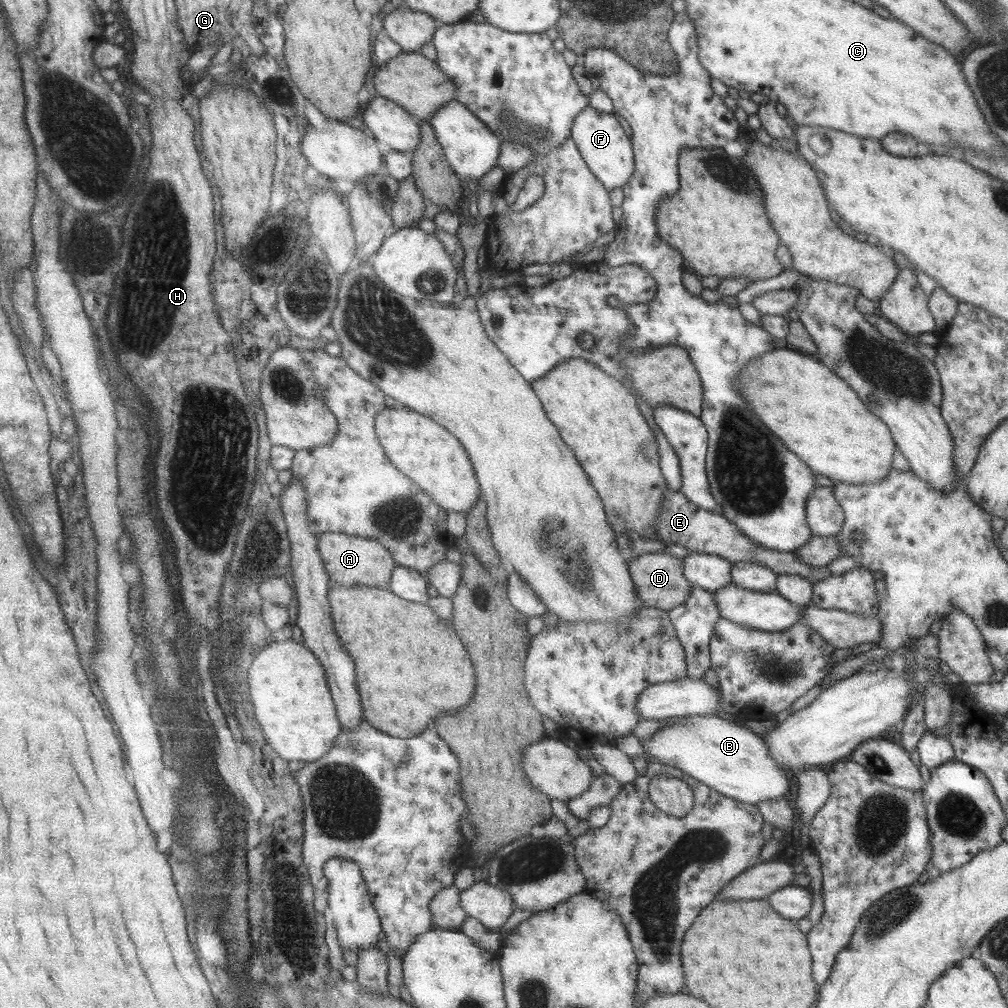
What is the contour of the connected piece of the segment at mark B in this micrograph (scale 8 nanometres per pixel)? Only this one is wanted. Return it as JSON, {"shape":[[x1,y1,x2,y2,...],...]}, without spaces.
{"shape":[[715,715,689,716,677,719,674,724,661,723,651,738,641,742,641,747,647,759,673,766,727,798,754,805,759,801,775,797,787,798,788,788,792,782,790,776,781,771,781,768,777,769,776,762,767,753,764,740,757,735,747,727,734,724,733,721,722,720]]}

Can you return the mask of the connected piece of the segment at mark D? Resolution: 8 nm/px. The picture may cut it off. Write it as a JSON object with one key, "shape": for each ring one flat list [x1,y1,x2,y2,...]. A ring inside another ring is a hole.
{"shape":[[644,553,629,559,628,568,635,583,643,607,659,608,668,611,670,608,683,604,689,596,692,585,685,580,682,573,681,558,675,558,667,553]]}

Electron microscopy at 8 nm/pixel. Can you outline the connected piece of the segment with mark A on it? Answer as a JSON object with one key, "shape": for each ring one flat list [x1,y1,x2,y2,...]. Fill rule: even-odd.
{"shape":[[328,532,320,535,320,551,324,556,328,573,333,584,346,587,385,587,392,580,392,572,397,566,388,548,379,540,348,535,340,532]]}

